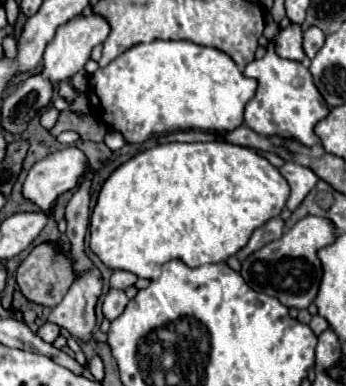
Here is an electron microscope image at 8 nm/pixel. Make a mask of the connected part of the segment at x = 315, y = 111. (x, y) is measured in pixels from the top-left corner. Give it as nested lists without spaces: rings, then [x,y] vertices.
[[[270,46],[264,58],[252,60],[244,68],[244,76],[254,78],[258,82],[254,98],[244,108],[246,126],[250,126],[254,132],[262,136],[292,138],[308,148],[318,142],[318,136],[314,134],[314,124],[320,122],[330,112],[330,108],[324,102],[318,88],[314,86],[310,70],[302,62],[286,60],[278,56],[276,50]]]

